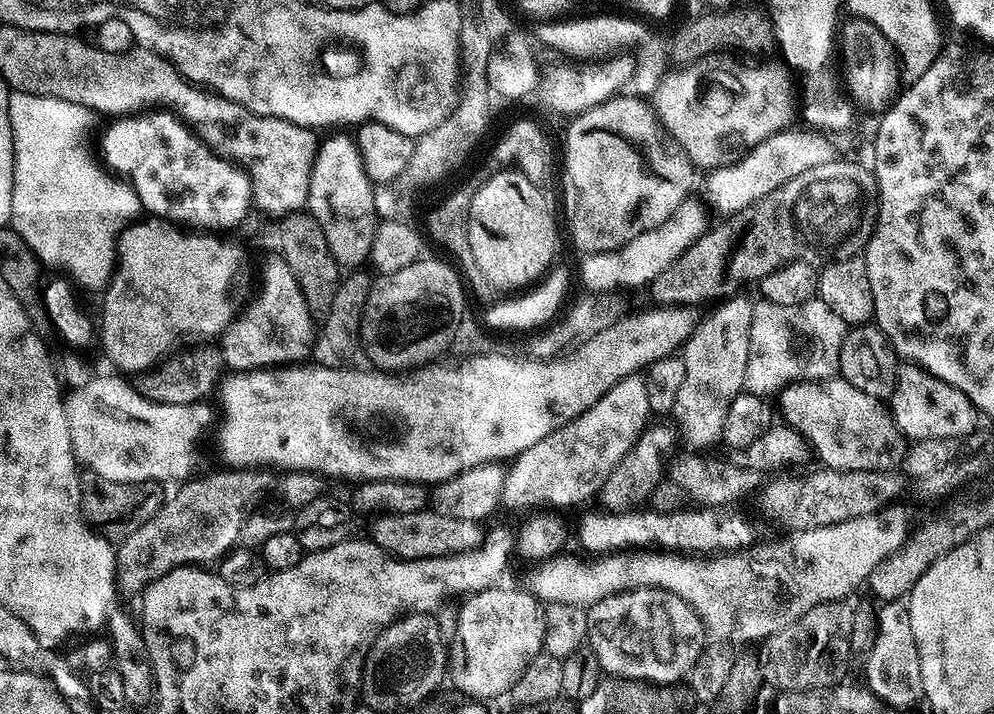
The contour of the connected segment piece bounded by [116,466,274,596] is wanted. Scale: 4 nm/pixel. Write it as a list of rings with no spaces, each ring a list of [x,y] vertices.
[[[264,466],[225,469],[181,483],[154,518],[119,543],[116,563],[117,587],[121,593],[139,595],[150,581],[172,568],[211,565],[239,543],[247,515],[261,505],[264,494],[274,486],[274,472]]]

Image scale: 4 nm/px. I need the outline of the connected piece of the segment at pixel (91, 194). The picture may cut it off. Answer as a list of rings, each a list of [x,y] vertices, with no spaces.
[[[12,90],[8,94],[8,113],[14,138],[14,182],[10,221],[12,231],[26,242],[26,246],[41,265],[54,264],[66,268],[69,272],[67,275],[81,289],[107,288],[117,257],[116,238],[130,222],[141,215],[140,199],[130,184],[113,178],[103,167],[98,168],[84,153],[84,144],[80,139],[83,138],[84,127],[88,124],[89,109],[83,108],[81,104],[66,102],[62,98]]]

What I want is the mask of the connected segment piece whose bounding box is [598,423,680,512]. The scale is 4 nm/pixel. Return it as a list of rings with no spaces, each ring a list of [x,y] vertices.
[[[671,423],[655,424],[649,425],[640,433],[634,446],[623,456],[614,471],[610,472],[610,476],[600,488],[598,500],[601,500],[601,507],[605,511],[630,512],[639,509],[651,499],[653,490],[665,477],[664,459],[675,453],[674,448],[676,442],[679,443],[680,436],[677,427]]]

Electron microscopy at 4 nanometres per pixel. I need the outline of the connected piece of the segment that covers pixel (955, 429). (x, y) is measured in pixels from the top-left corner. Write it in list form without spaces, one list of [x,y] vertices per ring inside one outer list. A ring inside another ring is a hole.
[[[910,362],[897,371],[896,385],[890,397],[890,413],[892,423],[908,442],[922,438],[950,438],[959,441],[960,436],[968,436],[975,430],[978,417],[978,410],[970,398],[962,394],[962,390],[944,384]]]

